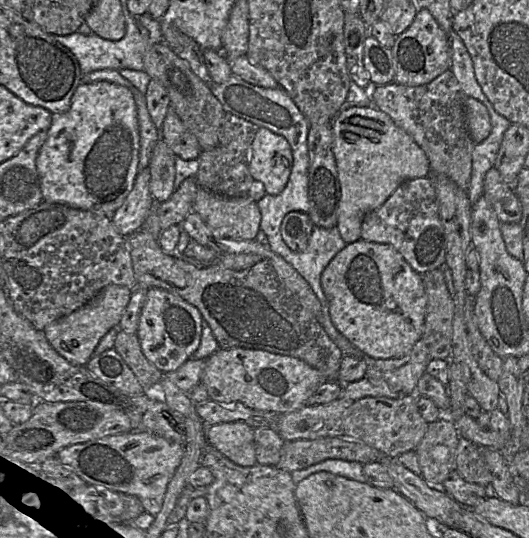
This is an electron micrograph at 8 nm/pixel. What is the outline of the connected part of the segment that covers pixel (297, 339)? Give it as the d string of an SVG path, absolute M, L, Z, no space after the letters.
M138 230L126 237L132 259L137 287L158 287L176 294L195 306L212 330L219 348L234 347L263 350L273 354L300 359L318 370L327 381L337 381L343 353L330 339L317 317L291 293L267 259L243 270L225 268L219 263L199 266L183 256L163 252L158 241Z

